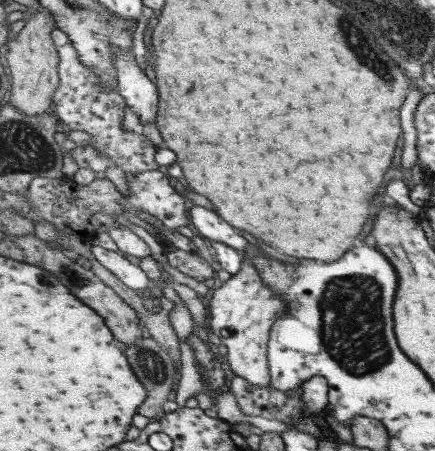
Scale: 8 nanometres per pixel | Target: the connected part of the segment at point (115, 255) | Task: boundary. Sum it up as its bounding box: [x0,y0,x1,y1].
[93,245,151,290]

